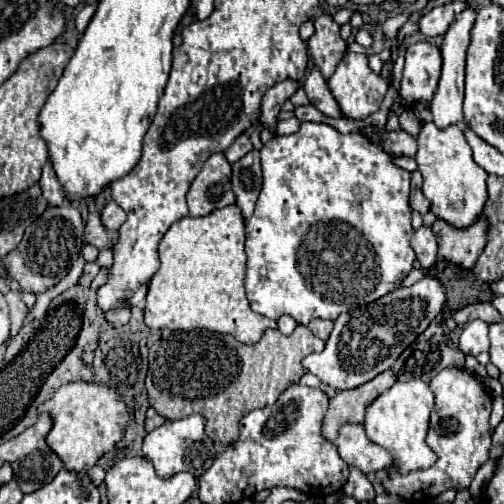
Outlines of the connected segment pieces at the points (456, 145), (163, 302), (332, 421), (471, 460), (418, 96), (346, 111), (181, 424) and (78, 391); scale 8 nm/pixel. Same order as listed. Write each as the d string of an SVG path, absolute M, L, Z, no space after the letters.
M425 123L417 137L417 145L415 161L423 175L423 195L431 203L431 213L457 229L473 225L487 201L487 173L473 161L471 147L467 145L463 131L457 125L437 129L433 123Z
M237 205L215 209L205 217L183 217L169 227L159 243L161 267L149 281L145 325L151 329L193 331L207 329L223 335L233 335L241 343L257 343L267 329L275 329L277 321L253 313L245 297L245 223Z
M391 371L379 373L379 377L371 379L365 385L355 387L355 391L339 391L327 409L325 421L323 421L323 437L327 441L337 439L337 431L345 423L363 423L365 409L379 397L383 391L387 391L395 383L395 375Z
M443 369L429 381L433 393L435 393L435 411L437 415L431 415L431 427L427 435L429 447L437 453L437 463L429 469L411 471L407 475L401 475L397 471L389 471L389 479L385 481L385 489L389 495L401 495L403 499L413 499L417 503L427 503L435 495L447 491L447 489L467 489L471 485L473 475L477 469L489 459L489 447L491 447L491 435L489 435L489 415L491 415L491 397L483 389L481 381L467 373L465 369Z
M415 43L407 47L399 95L413 107L415 103L429 103L441 77L441 51L431 43Z
M345 53L345 57L341 59L333 77L327 83L329 83L329 89L335 97L335 101L339 103L341 113L347 119L365 119L371 113L375 113L383 101L383 95L387 93L387 87L389 87L389 83L381 75L375 75L369 69L365 53Z
M189 415L179 421L165 421L161 427L147 433L143 439L143 455L153 463L155 471L163 479L173 477L181 471L187 471L193 477L199 477L215 461L213 441L205 435L205 419L201 415Z
M85 381L59 387L55 395L39 407L39 413L49 413L53 419L53 427L47 435L49 449L63 461L65 469L75 473L87 473L101 455L111 451L117 441L121 441L129 423L129 413L117 391Z

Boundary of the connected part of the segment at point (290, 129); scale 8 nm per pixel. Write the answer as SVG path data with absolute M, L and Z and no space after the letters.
M297 117L283 119L283 121L279 121L279 125L277 125L277 133L279 133L279 135L289 135L289 133L295 133L297 129L299 129L299 119L297 119Z

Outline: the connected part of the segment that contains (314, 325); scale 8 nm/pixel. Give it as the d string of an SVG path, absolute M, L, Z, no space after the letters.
M313 319L313 321L311 321L307 327L309 327L309 331L311 331L315 337L319 337L319 339L327 341L327 337L329 337L329 333L331 333L331 329L333 329L333 321Z

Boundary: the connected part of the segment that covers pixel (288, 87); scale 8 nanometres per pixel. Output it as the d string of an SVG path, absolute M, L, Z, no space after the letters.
M285 79L277 85L273 85L265 95L263 95L263 101L261 101L261 113L259 113L259 123L263 125L263 129L275 133L275 125L277 125L277 117L279 117L279 111L281 111L281 105L297 91L299 83L297 81L291 81L291 79Z

